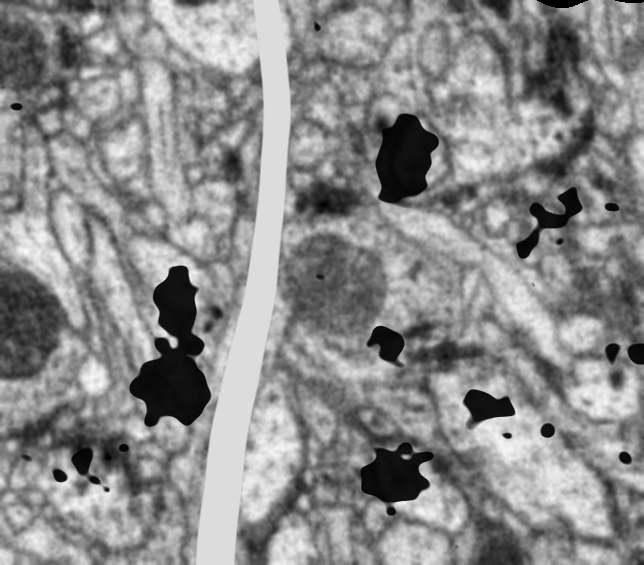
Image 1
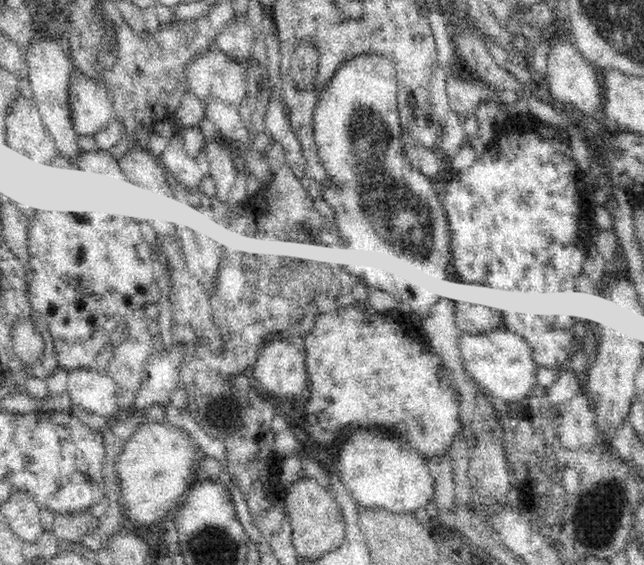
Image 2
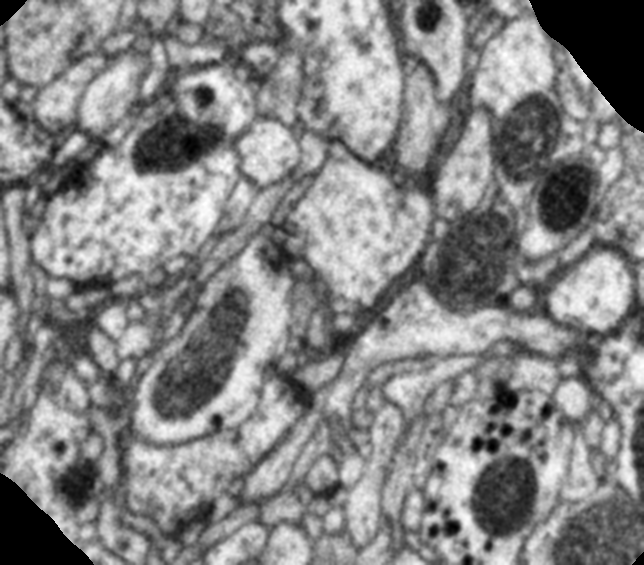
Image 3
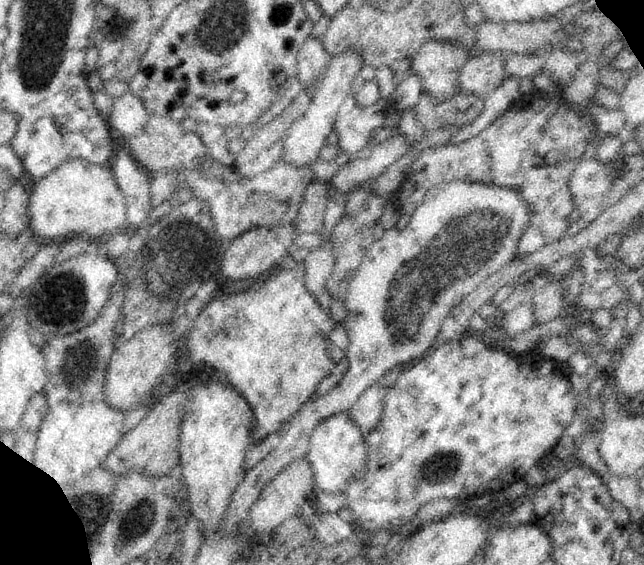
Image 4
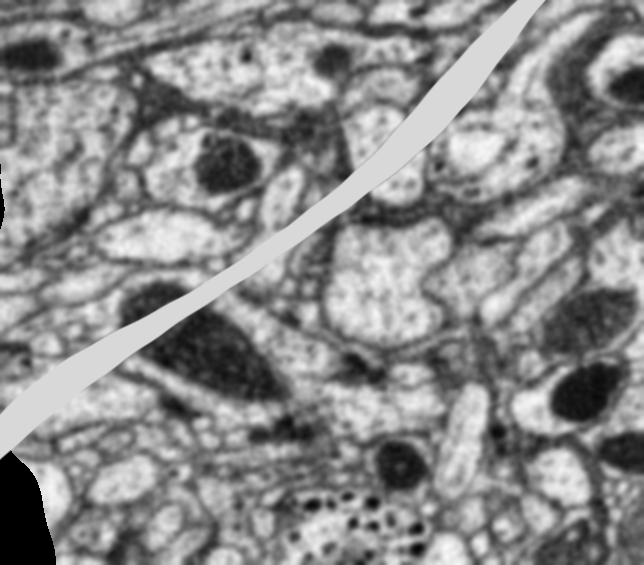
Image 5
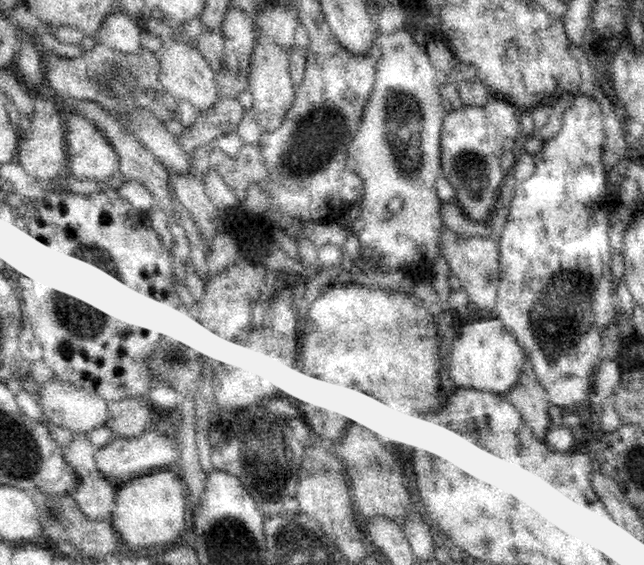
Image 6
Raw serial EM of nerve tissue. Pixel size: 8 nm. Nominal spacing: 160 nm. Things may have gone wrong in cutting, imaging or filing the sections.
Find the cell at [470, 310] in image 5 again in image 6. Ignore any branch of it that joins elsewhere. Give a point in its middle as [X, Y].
[378, 484]

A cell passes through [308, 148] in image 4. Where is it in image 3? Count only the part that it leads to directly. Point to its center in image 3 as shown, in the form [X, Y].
[363, 513]

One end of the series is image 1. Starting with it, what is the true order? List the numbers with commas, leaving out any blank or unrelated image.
1, 2, 4, 3, 6, 5

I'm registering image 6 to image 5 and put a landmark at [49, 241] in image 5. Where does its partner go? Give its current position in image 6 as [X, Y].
[404, 6]

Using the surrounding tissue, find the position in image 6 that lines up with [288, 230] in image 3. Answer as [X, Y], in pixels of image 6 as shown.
[439, 320]

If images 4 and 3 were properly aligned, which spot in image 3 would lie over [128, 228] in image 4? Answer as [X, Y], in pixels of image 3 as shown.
[523, 273]

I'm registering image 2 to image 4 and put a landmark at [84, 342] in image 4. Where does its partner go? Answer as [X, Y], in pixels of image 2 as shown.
[252, 541]

